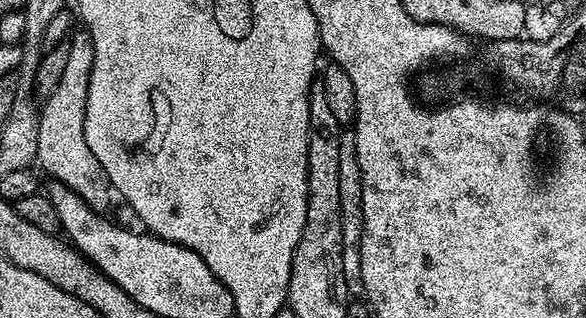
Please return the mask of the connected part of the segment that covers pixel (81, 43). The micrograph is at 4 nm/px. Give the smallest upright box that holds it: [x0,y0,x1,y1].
[36,29,115,213]

